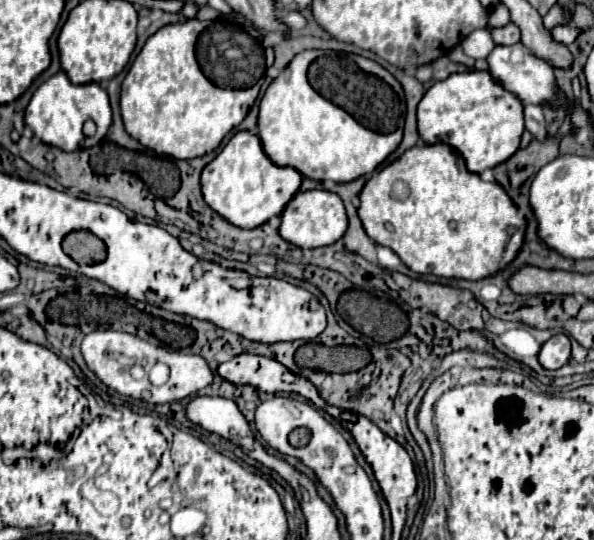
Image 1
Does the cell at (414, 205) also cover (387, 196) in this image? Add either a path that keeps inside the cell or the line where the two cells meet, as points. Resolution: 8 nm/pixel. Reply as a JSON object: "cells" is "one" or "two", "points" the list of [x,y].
{"cells":"one","points":[[399,208]]}

